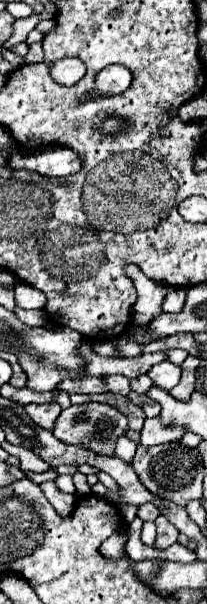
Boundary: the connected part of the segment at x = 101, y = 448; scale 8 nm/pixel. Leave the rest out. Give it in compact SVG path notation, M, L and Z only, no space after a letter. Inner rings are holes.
M86 403L86 405L70 405L68 409L64 409L58 419L56 425L52 429L54 437L58 437L60 441L64 441L66 445L76 445L76 447L84 447L94 451L96 455L106 455L112 457L114 449L116 449L116 441L120 435L124 435L128 431L128 419L112 405L102 405L102 403Z

